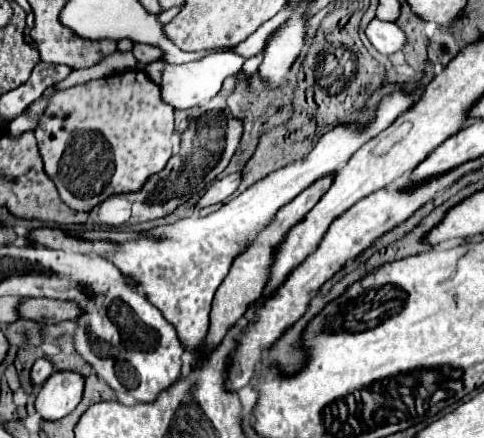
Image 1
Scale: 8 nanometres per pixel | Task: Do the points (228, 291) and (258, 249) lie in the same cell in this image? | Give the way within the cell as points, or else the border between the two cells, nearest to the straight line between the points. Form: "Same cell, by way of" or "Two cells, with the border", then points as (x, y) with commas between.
Same cell, by way of (234, 284)

